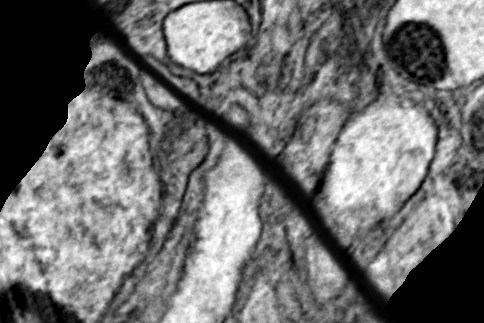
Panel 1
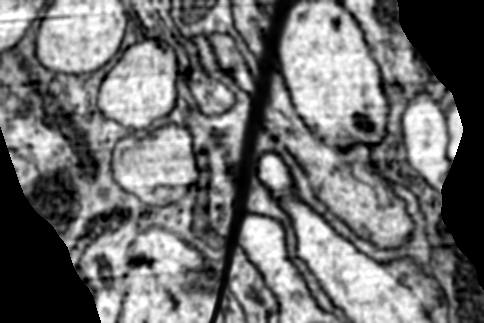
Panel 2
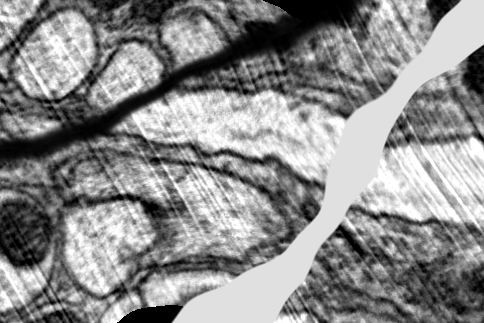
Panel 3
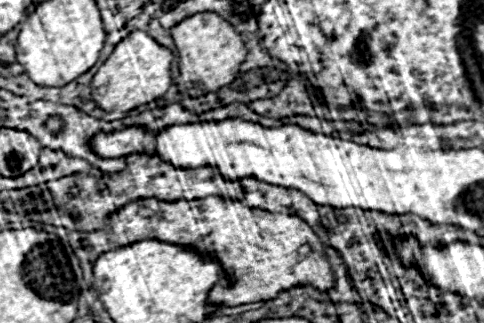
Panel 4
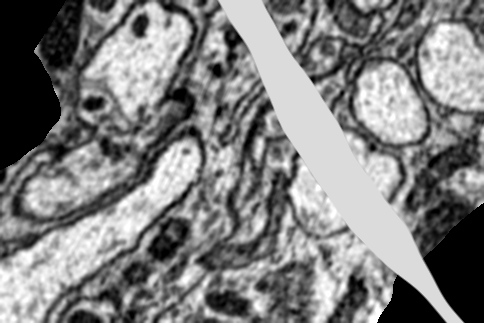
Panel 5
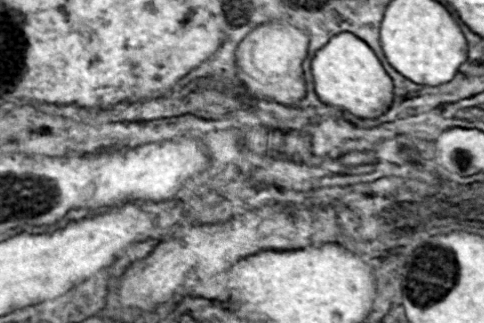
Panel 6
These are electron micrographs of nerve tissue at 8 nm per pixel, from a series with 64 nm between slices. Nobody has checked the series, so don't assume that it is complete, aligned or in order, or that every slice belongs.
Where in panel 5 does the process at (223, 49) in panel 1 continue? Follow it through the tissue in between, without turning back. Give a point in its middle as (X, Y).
(387, 106)

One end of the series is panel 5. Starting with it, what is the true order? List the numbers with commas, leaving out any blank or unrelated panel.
5, 2, 6, 1, 4, 3

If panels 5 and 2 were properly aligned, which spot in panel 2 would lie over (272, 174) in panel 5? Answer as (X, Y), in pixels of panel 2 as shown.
(221, 160)

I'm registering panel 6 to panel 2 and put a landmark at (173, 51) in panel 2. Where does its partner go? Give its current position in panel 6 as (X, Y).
(374, 118)

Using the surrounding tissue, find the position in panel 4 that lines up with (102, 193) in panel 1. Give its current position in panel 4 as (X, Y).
(347, 45)

